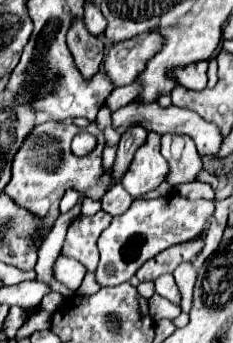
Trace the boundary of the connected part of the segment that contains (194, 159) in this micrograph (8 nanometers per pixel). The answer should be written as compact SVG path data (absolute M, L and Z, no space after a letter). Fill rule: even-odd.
M172 134L162 136L162 156L166 158L170 172L166 176L166 182L170 186L178 186L184 182L192 182L196 178L196 174L202 170L202 158L194 146L194 142L184 146L184 152L180 156L180 160L174 160L170 154L170 144L172 144Z

